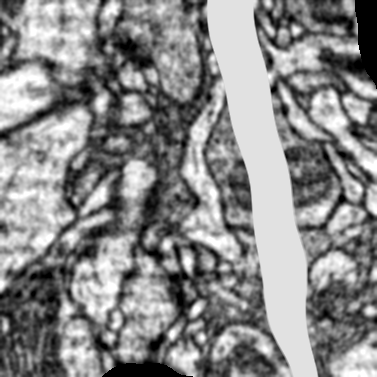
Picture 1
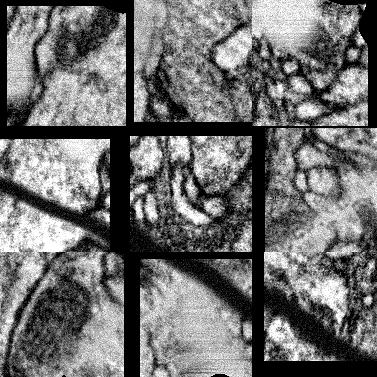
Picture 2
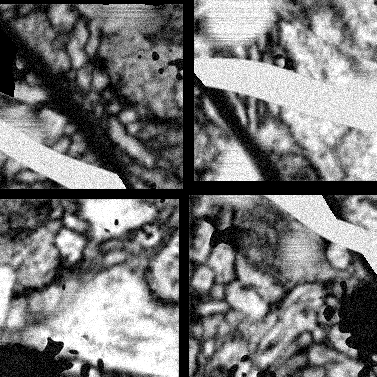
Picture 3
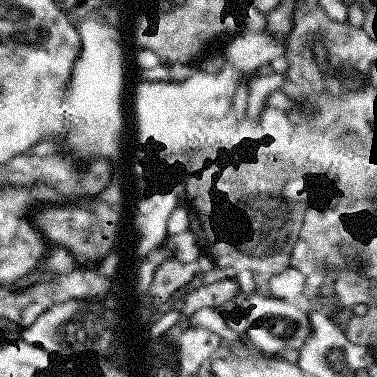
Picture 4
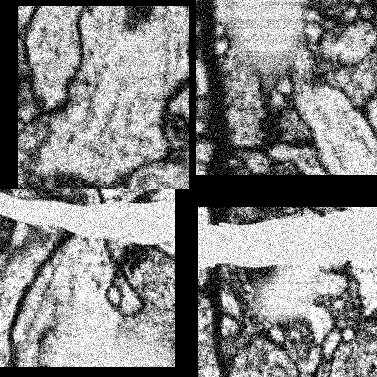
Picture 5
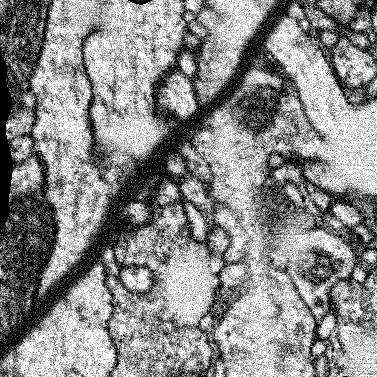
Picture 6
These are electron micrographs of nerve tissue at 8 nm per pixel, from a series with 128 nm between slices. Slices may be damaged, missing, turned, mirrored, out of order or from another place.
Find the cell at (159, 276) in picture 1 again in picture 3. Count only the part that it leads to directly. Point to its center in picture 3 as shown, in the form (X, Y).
(208, 149)

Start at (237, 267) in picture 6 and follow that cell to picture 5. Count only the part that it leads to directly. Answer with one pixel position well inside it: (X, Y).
(227, 325)

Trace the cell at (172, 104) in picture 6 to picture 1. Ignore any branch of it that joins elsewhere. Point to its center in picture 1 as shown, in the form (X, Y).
(133, 111)

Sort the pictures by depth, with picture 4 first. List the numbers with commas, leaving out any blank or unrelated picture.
4, 3, 1, 2, 5, 6

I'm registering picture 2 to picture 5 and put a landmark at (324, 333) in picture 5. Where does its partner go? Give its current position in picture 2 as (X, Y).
(343, 292)

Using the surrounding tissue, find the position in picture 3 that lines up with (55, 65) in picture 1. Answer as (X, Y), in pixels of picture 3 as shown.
(101, 298)

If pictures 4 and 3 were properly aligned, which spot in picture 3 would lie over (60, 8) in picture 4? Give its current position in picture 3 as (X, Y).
(156, 238)

